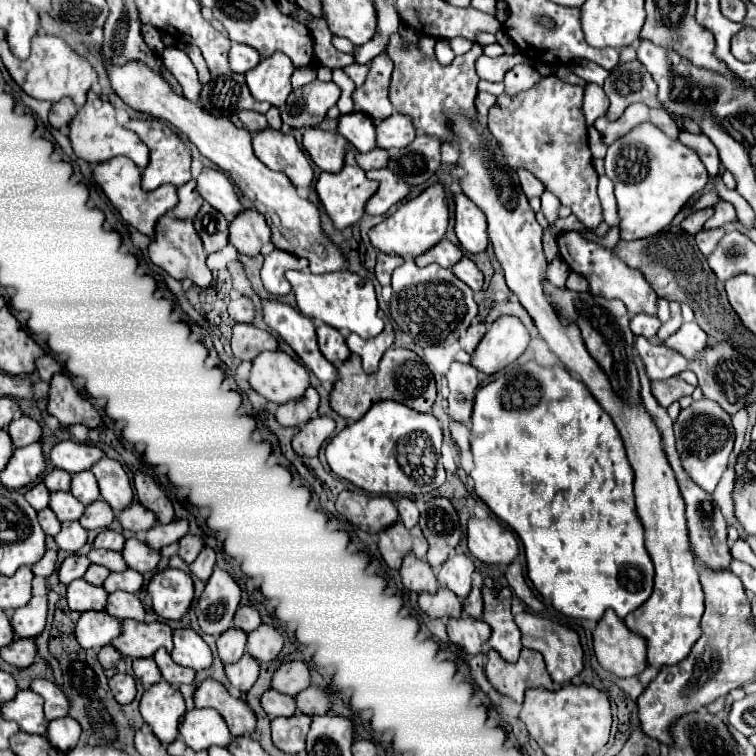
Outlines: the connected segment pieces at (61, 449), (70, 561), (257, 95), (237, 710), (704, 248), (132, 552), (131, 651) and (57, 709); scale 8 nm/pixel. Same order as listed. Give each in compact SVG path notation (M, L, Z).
M62 441L50 453L50 461L58 469L64 469L72 475L90 469L102 457L104 457L102 449L88 443L76 443L76 441Z
M74 553L62 561L62 565L58 569L58 577L64 585L68 585L68 583L72 583L72 579L84 577L88 567L90 567L88 557L84 553Z
M274 53L272 57L260 59L260 63L246 73L246 83L250 93L258 101L268 101L274 107L282 107L290 95L290 77L294 65L284 57L284 53Z
M206 679L198 685L194 693L194 703L196 707L216 709L224 717L234 737L250 735L252 729L256 729L256 715L252 713L250 705L242 699L234 699L228 689L214 679Z
M702 229L700 233L696 233L694 239L696 239L696 245L700 247L700 251L704 255L710 255L714 251L716 243L722 239L722 235L724 235L724 229L712 229L712 231Z
M138 537L126 539L126 545L124 545L122 555L124 555L128 567L136 569L138 573L152 571L158 565L158 561L160 561L160 551L152 549L144 541L140 541Z
M134 619L122 621L122 633L112 641L112 645L132 659L152 657L158 647L172 651L172 629L166 623L140 623Z
M36 679L36 681L32 681L30 689L44 697L44 701L46 701L44 703L44 713L46 713L48 721L68 715L70 701L64 697L64 693L60 691L60 687L56 683L46 681L46 679Z

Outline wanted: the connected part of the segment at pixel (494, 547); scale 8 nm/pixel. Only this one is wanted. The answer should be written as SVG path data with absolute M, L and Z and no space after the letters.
M472 517L470 521L468 521L468 549L470 549L470 553L476 557L476 559L480 559L480 561L484 561L484 563L490 563L490 565L510 565L514 559L516 559L516 555L518 555L518 551L520 551L520 547L518 547L518 539L516 539L516 533L514 531L510 531L504 523L500 523L498 519L486 519L486 521L482 521L482 519L478 519L478 517Z

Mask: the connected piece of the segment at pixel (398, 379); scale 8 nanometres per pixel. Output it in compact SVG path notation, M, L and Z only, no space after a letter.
M400 347L388 349L388 353L384 353L384 357L380 361L380 369L376 373L364 373L364 369L360 365L360 357L350 355L350 359L346 359L338 367L338 373L340 373L340 381L334 385L334 389L330 393L330 407L344 419L352 419L352 421L362 419L364 413L368 413L368 409L374 403L384 401L384 399L400 401L420 413L426 413L432 409L432 403L436 399L434 375L422 363L422 359L408 349L400 349Z

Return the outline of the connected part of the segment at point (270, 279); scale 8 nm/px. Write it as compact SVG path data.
M274 249L264 257L264 267L262 267L262 283L264 289L272 295L288 295L290 293L290 283L286 281L284 273L288 269L306 269L308 261L302 257L296 257L292 253Z

